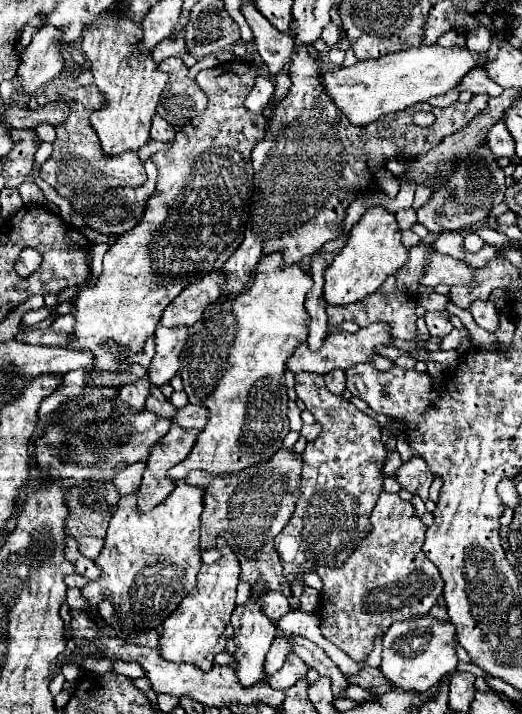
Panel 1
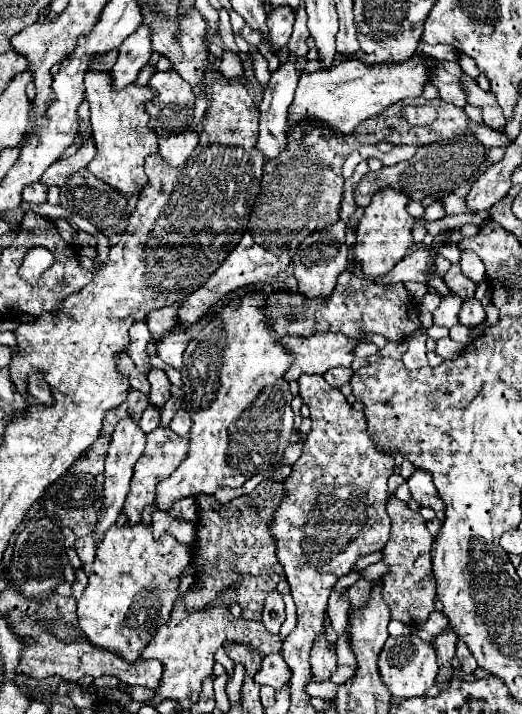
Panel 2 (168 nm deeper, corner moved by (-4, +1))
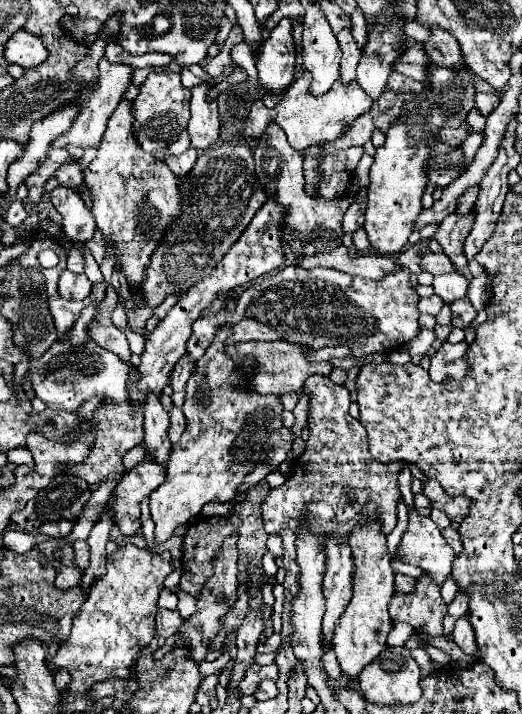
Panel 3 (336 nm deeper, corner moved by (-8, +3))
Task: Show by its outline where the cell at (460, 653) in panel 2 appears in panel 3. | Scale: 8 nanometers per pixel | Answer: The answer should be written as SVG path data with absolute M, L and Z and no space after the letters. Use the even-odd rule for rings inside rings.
M460 617L456 621L456 629L452 633L452 641L466 653L466 655L474 655L476 653L476 641L474 641L474 633L472 627L468 625L468 619Z

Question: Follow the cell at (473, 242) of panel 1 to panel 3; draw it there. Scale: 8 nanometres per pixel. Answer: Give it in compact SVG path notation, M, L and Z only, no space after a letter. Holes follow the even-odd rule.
M486 273L472 277L470 285L468 285L468 297L472 301L472 305L476 307L476 311L484 309L488 305L490 299L490 279L486 277Z

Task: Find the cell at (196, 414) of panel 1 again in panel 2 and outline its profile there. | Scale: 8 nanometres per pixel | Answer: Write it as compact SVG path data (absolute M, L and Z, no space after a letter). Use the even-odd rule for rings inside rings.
M180 409L180 411L174 415L174 419L172 419L172 423L170 423L170 429L172 429L176 435L188 439L188 437L190 437L190 427L192 427L192 421L190 421L188 411L186 411L186 409Z

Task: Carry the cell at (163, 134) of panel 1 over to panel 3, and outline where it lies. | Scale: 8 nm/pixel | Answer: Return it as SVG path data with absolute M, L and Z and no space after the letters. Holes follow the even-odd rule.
M166 149L166 165L170 167L170 171L174 173L174 175L178 175L178 177L182 177L182 175L186 175L190 169L192 169L192 165L196 163L196 157L198 157L198 151L196 149L188 149L188 151L184 151L182 155L172 155L168 149Z

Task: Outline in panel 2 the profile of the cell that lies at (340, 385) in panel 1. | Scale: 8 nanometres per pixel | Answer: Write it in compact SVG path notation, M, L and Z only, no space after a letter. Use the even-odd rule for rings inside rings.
M334 367L332 371L324 373L324 379L332 385L332 387L342 387L344 383L348 383L352 377L352 369L344 369L344 367Z

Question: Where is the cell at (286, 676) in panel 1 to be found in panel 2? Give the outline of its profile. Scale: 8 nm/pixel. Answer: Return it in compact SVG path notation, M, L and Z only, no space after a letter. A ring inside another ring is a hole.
M274 653L274 655L264 657L264 663L262 663L260 671L256 671L256 683L280 689L280 687L284 687L284 683L288 683L290 675L292 673L290 673L288 665L284 663L282 655Z

